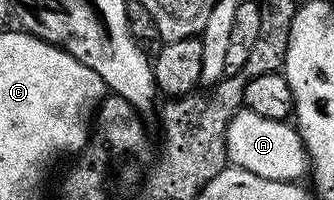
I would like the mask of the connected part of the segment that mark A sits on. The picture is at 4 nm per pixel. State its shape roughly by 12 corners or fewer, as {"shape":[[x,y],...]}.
{"shape":[[242,107],[229,121],[228,164],[263,179],[310,172],[288,120]]}

